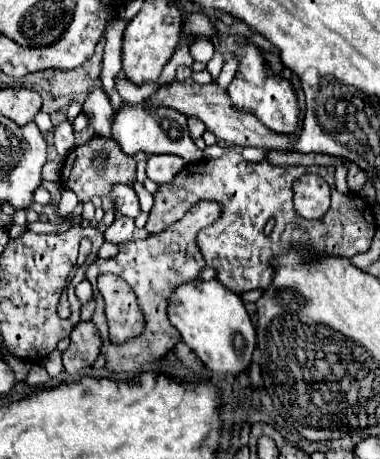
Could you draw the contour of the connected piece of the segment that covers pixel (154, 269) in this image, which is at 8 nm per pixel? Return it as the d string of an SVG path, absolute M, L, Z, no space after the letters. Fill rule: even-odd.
M201 200L197 202L179 222L171 224L165 232L161 234L151 234L149 238L143 240L131 240L119 246L119 254L115 258L103 260L99 258L93 266L89 266L87 270L87 280L93 286L93 296L97 300L97 308L95 314L91 316L91 320L97 324L97 330L103 336L103 348L101 352L107 356L107 368L111 372L131 372L137 374L141 370L141 366L145 362L153 362L157 358L163 358L179 340L179 332L169 324L167 318L167 300L169 300L169 292L173 292L173 288L177 288L177 284L193 280L201 274L205 260L201 256L201 250L197 246L197 232L209 224L213 224L217 218L221 216L221 206L217 202L209 202L209 200ZM101 274L117 274L121 278L125 278L127 284L131 284L131 288L135 290L141 310L145 314L147 320L147 328L141 334L141 338L133 338L121 346L115 346L109 342L109 334L107 334L107 326L105 326L105 306L103 306L103 296L97 290L97 278Z

